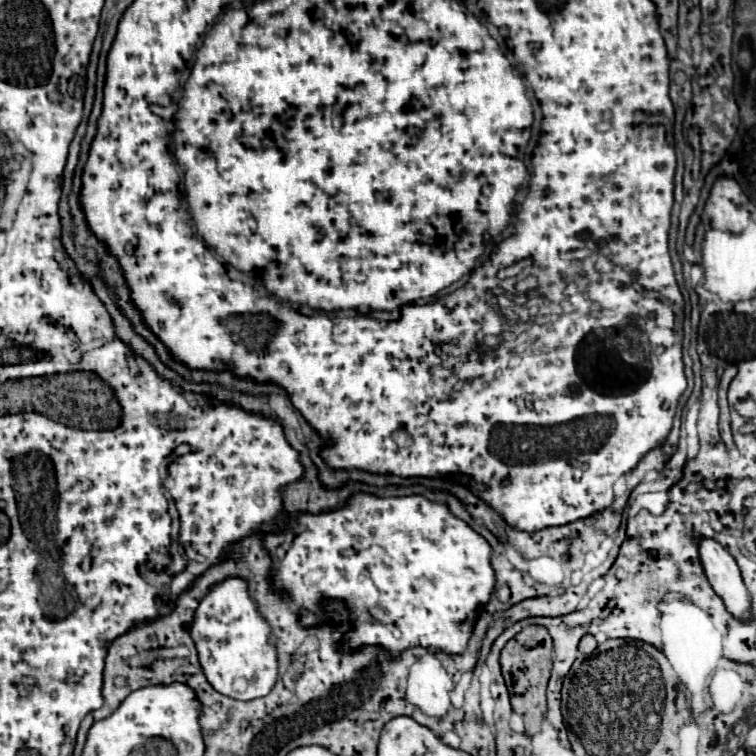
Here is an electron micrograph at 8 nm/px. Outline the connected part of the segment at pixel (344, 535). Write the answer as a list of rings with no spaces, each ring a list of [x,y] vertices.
[[[358,493],[350,505],[338,511],[310,517],[308,513],[296,515],[280,533],[266,535],[264,547],[274,559],[272,579],[276,587],[300,607],[304,625],[324,619],[320,607],[320,599],[324,597],[342,599],[354,611],[354,631],[346,635],[344,651],[360,645],[384,645],[384,649],[398,655],[404,649],[420,645],[452,655],[462,653],[494,587],[490,545],[462,519],[456,519],[448,507],[430,503],[420,495],[374,497]]]

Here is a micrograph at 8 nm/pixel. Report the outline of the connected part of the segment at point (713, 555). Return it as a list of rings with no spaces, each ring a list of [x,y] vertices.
[[[698,539],[698,559],[716,595],[724,601],[734,617],[746,619],[750,611],[750,597],[742,583],[740,569],[734,557],[714,539]]]

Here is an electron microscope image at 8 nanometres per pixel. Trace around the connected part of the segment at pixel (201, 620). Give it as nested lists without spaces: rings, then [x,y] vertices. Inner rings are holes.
[[[230,577],[230,579],[224,579],[222,583],[218,583],[218,587],[210,587],[206,597],[198,605],[190,635],[198,649],[198,659],[200,659],[202,671],[204,671],[208,683],[218,693],[238,699],[238,701],[252,701],[252,699],[264,697],[272,691],[274,683],[278,681],[278,653],[272,643],[270,625],[266,623],[266,617],[258,611],[258,605],[254,603],[254,599],[250,595],[250,583],[246,583],[246,579]]]

